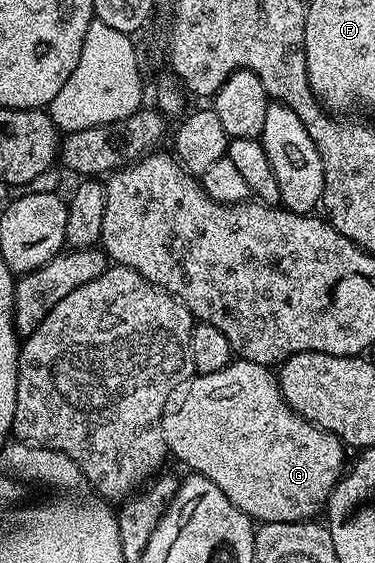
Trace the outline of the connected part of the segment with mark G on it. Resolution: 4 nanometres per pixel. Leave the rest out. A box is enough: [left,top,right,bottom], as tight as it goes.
[162,358,346,524]

